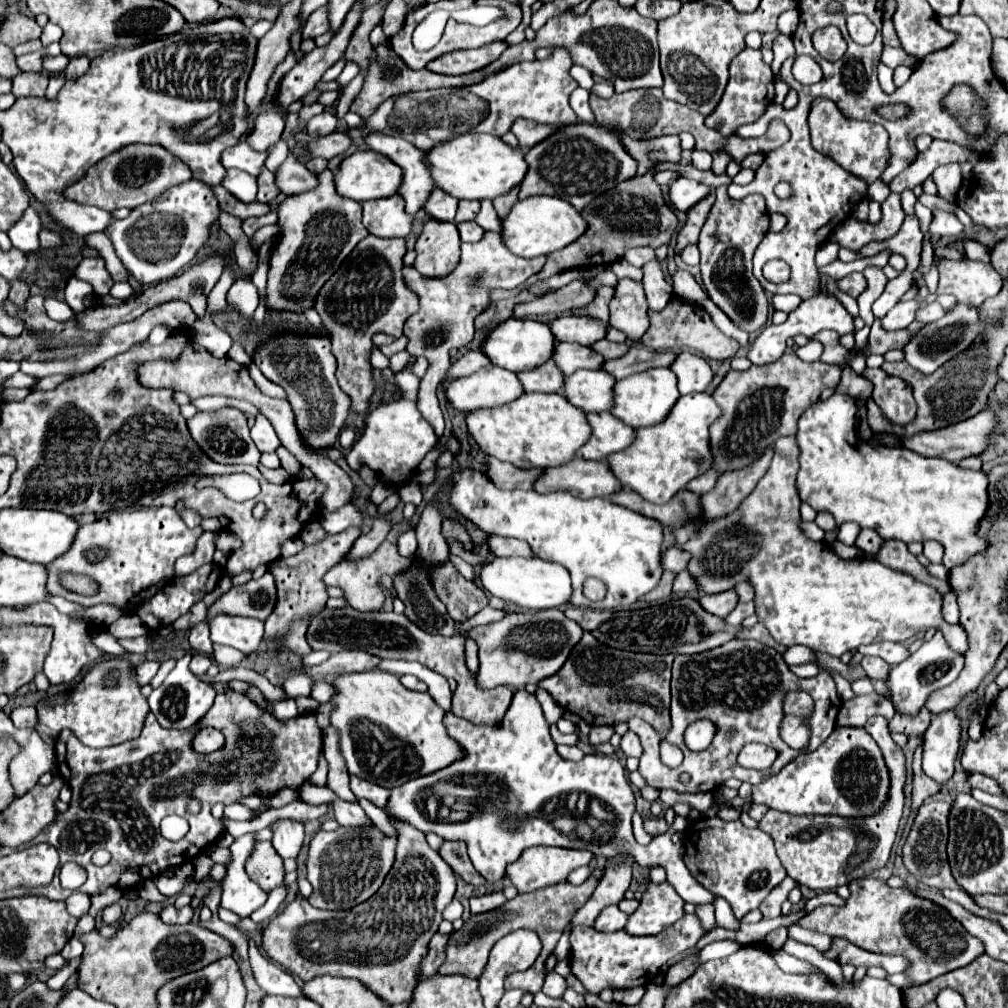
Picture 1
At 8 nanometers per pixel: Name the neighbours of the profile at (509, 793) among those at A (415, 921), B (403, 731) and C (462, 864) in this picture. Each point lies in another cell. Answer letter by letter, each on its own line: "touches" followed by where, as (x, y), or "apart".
A: touches (408, 822)
B: touches (448, 735)
C: touches (469, 857)

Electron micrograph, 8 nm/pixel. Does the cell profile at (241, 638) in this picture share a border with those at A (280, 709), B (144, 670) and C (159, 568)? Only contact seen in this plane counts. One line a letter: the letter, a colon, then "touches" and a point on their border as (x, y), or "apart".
A: apart
B: apart
C: apart

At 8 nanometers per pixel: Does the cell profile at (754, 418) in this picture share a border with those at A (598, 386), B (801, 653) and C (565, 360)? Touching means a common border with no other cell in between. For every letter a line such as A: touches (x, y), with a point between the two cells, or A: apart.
A: apart
B: apart
C: apart

